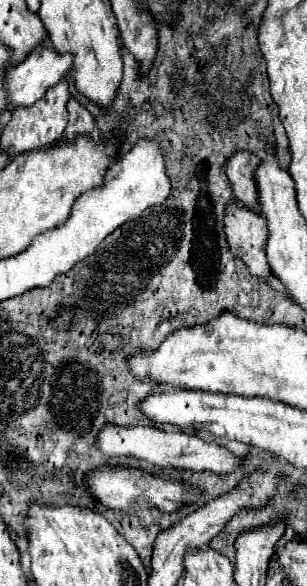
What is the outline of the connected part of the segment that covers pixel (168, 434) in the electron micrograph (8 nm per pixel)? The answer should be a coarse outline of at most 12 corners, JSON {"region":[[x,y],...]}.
{"region":[[105,425],[97,449],[159,469],[231,473],[241,457],[179,429]]}

